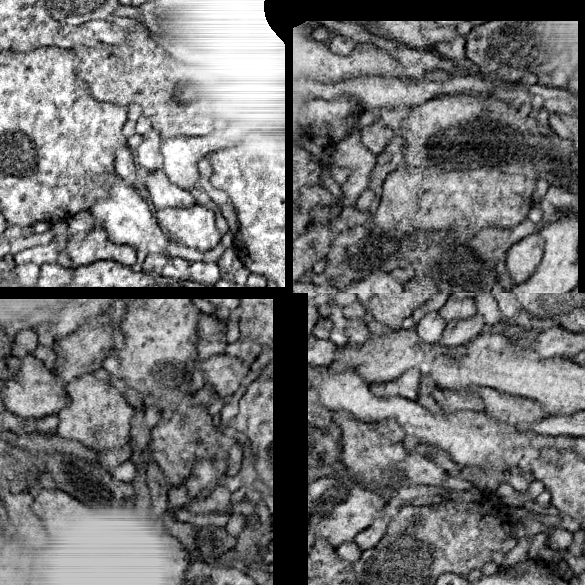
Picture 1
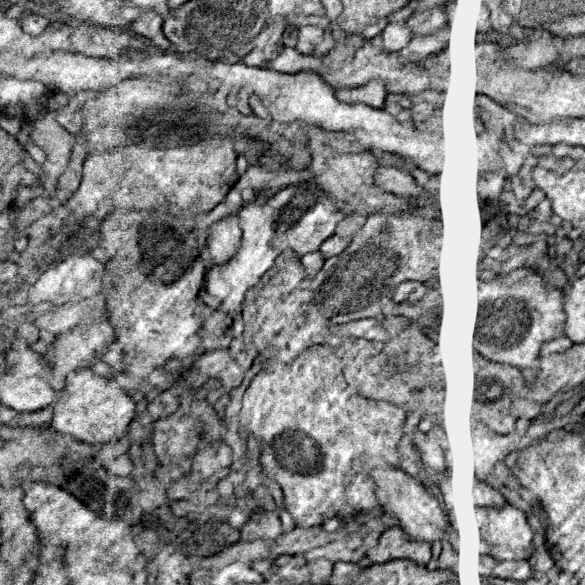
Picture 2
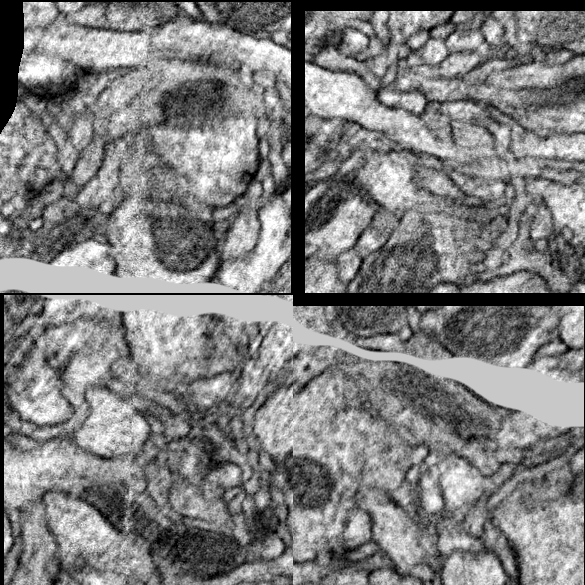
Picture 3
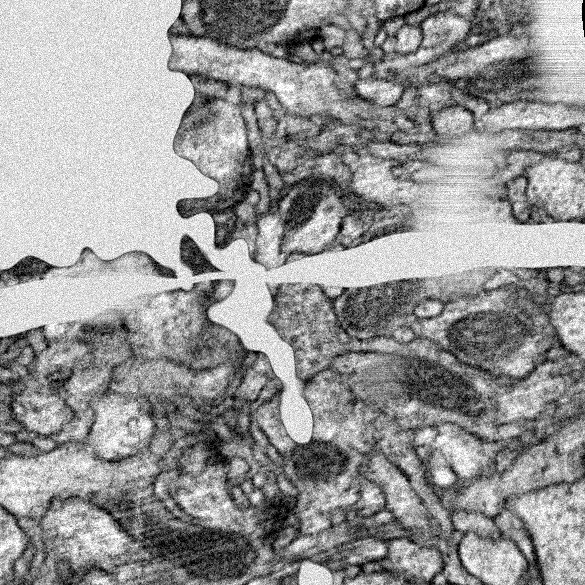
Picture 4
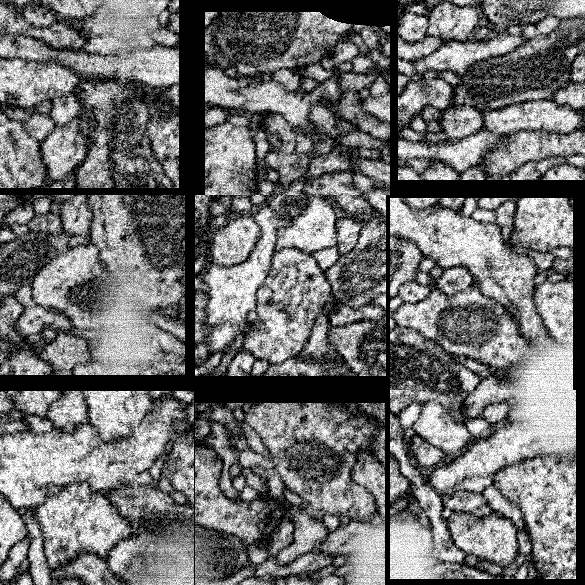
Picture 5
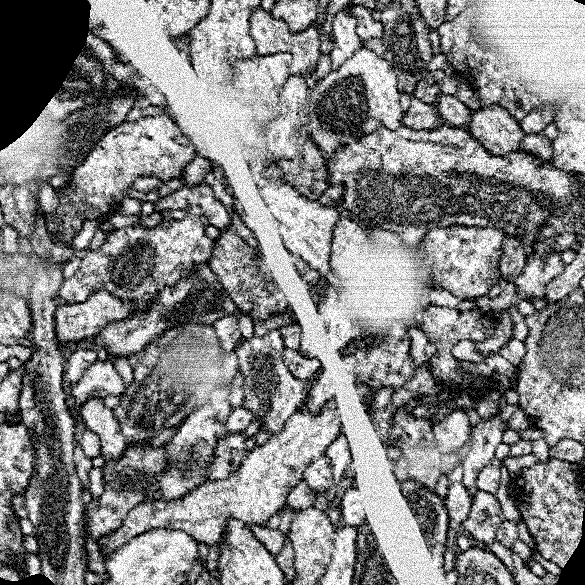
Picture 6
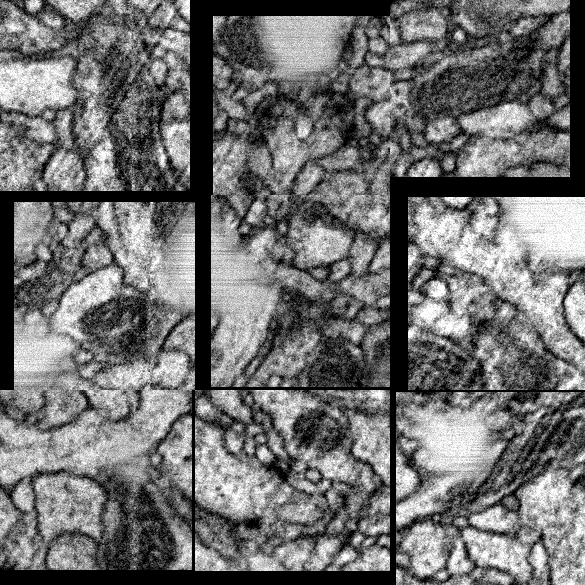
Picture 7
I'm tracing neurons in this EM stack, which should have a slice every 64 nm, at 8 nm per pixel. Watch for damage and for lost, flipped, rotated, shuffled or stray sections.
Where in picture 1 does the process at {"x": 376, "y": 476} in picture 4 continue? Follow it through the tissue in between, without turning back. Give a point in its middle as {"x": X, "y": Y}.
{"x": 129, "y": 221}

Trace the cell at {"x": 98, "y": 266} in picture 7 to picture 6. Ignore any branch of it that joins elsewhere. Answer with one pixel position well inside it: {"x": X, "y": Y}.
{"x": 420, "y": 116}

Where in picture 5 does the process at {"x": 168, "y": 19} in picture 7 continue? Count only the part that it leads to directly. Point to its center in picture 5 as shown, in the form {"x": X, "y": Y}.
{"x": 157, "y": 0}

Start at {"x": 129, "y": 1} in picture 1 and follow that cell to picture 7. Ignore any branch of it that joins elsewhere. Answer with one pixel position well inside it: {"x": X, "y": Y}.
{"x": 436, "y": 289}

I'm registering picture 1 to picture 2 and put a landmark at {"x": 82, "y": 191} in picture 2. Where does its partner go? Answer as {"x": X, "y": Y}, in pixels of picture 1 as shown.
{"x": 381, "y": 211}

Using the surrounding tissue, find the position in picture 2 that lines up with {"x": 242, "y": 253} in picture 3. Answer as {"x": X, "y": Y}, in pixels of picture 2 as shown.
{"x": 226, "y": 261}

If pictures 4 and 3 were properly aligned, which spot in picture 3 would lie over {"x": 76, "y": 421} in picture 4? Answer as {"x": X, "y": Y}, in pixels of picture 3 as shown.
{"x": 70, "y": 414}

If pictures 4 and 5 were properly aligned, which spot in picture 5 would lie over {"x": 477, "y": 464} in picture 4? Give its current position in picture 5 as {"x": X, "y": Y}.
{"x": 466, "y": 441}

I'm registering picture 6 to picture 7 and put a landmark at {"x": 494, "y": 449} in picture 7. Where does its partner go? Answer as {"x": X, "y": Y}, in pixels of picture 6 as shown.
{"x": 68, "y": 422}

